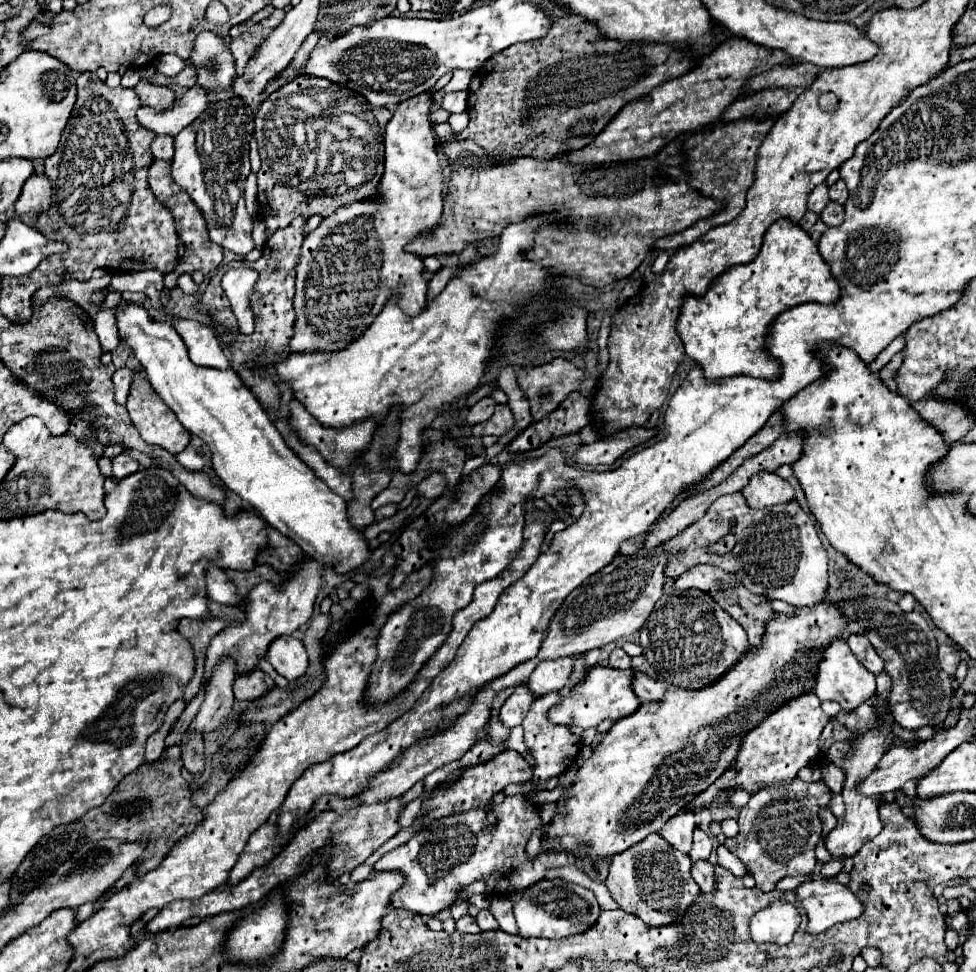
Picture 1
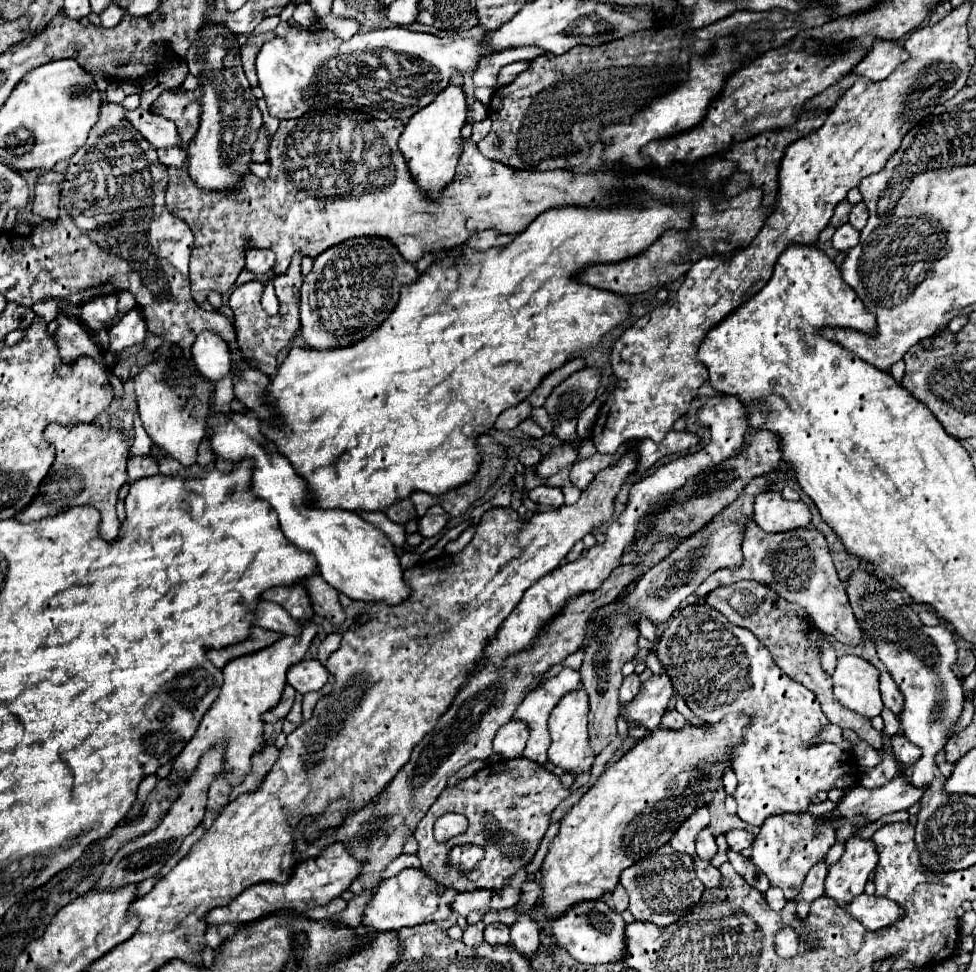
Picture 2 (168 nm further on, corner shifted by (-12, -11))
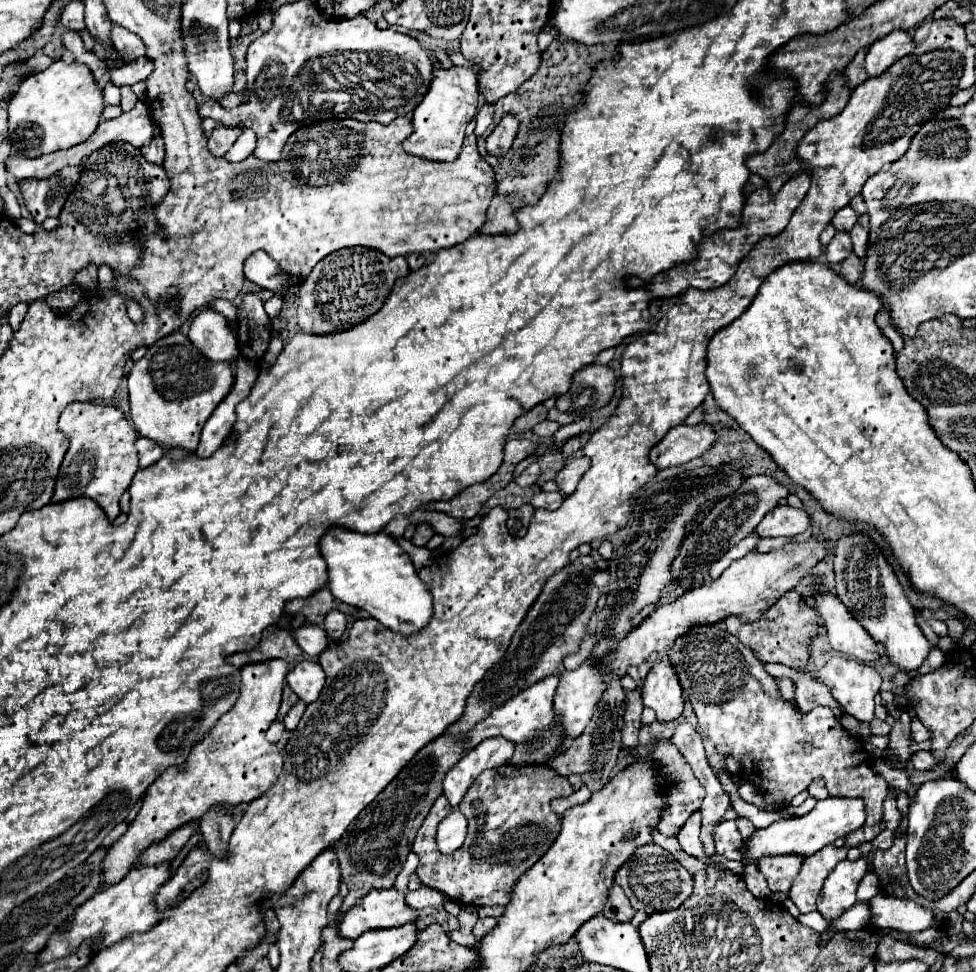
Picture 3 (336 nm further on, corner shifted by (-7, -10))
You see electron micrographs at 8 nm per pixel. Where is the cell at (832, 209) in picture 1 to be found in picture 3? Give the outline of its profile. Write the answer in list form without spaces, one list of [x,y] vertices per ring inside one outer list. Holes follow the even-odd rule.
[[[836,232],[832,242],[826,246],[826,258],[830,264],[840,264],[852,254],[852,240],[848,232]]]

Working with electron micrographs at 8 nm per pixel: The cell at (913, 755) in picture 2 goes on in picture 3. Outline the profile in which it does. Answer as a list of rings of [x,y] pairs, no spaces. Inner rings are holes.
[[[916,752],[912,756],[912,762],[916,770],[932,770],[932,766],[936,766],[936,758],[932,758],[930,752]]]

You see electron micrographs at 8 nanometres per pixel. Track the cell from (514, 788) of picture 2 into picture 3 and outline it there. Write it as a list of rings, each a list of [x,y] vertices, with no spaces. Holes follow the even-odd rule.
[[[506,764],[506,766],[494,768],[494,770],[482,772],[476,778],[476,782],[472,784],[472,788],[466,792],[466,796],[460,804],[460,812],[468,820],[468,836],[464,840],[464,846],[460,850],[456,850],[454,854],[442,854],[436,846],[436,828],[452,812],[452,806],[448,804],[444,794],[440,798],[436,798],[430,814],[426,816],[424,824],[420,826],[420,830],[416,834],[416,840],[412,846],[412,852],[416,852],[420,858],[416,876],[422,880],[424,886],[440,890],[442,894],[446,894],[450,900],[454,900],[458,904],[506,906],[516,880],[548,852],[548,848],[560,834],[562,820],[558,814],[554,814],[554,810],[550,808],[550,802],[554,798],[562,798],[562,796],[570,796],[570,794],[572,794],[572,786],[570,786],[568,778],[556,774],[550,766],[516,768],[516,766]]]

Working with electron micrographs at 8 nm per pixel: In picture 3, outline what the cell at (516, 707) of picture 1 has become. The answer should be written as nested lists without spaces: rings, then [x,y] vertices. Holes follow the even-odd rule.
[[[488,738],[480,746],[470,750],[456,766],[452,766],[452,770],[448,770],[444,778],[444,796],[450,800],[454,810],[458,810],[458,804],[462,802],[476,776],[480,776],[488,768],[506,764],[512,754],[512,742],[504,738]]]

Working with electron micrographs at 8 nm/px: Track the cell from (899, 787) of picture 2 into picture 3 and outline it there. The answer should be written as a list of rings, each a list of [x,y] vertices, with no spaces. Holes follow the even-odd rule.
[[[826,798],[816,804],[816,808],[802,816],[802,818],[788,818],[770,824],[768,828],[756,830],[748,840],[742,844],[744,864],[758,864],[760,858],[766,856],[784,856],[784,854],[798,854],[798,856],[812,856],[826,844],[832,844],[838,838],[848,836],[850,832],[864,826],[866,820],[866,806],[860,798]]]

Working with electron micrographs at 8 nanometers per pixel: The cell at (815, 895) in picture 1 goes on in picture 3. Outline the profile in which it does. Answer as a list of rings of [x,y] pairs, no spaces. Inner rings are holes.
[[[882,892],[870,900],[870,910],[872,910],[870,924],[882,930],[902,930],[906,934],[926,930],[928,926],[932,926],[936,918],[930,908],[920,906],[914,900],[886,896]]]

